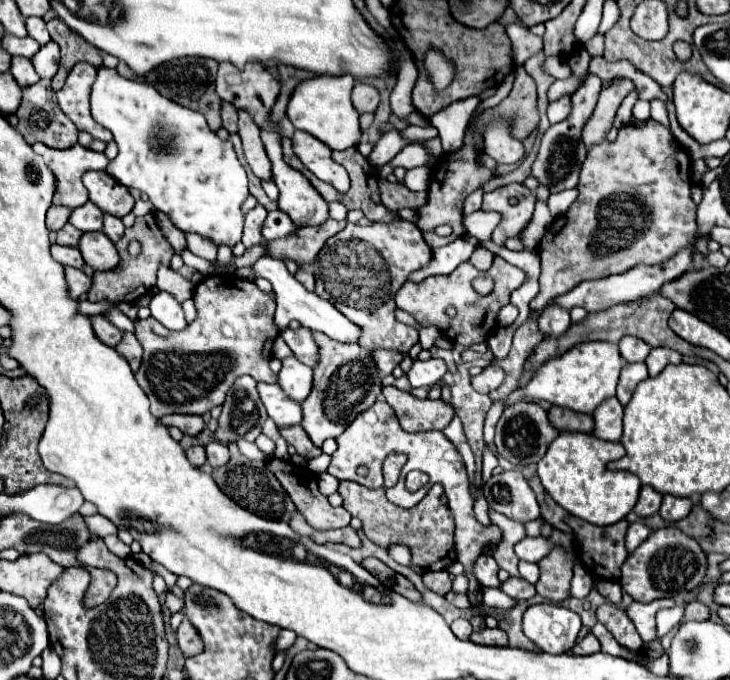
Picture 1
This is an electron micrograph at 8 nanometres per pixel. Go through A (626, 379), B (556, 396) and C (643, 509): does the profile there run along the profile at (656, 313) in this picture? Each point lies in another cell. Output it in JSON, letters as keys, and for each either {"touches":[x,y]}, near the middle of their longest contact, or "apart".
{"A":"apart","B":{"touches":[563,354]},"C":"apart"}

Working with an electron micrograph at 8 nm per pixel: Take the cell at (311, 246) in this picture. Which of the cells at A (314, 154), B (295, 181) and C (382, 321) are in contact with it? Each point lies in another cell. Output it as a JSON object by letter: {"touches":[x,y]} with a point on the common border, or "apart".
{"A":"apart","B":{"touches":[314,225]},"C":{"touches":[326,242]}}

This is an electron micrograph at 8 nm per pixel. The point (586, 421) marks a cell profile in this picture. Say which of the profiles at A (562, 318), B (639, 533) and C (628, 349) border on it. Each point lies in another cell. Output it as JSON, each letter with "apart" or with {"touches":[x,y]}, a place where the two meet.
{"A":"apart","B":"apart","C":"apart"}

